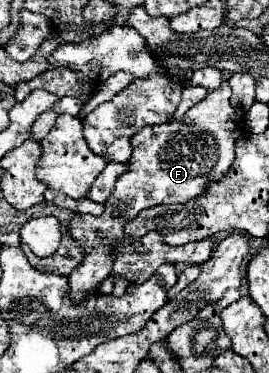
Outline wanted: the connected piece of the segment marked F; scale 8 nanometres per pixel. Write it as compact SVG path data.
M224 72L224 86L208 92L208 96L194 104L180 120L170 120L164 126L144 126L132 136L132 156L128 170L116 182L104 212L100 216L74 214L68 232L84 248L84 262L68 276L72 300L86 298L82 290L96 292L98 284L110 276L114 264L114 248L124 240L124 222L138 216L140 210L158 204L184 204L196 198L210 180L220 180L234 162L234 142L242 130L232 130L226 124L244 124L230 106L228 78L232 72Z

